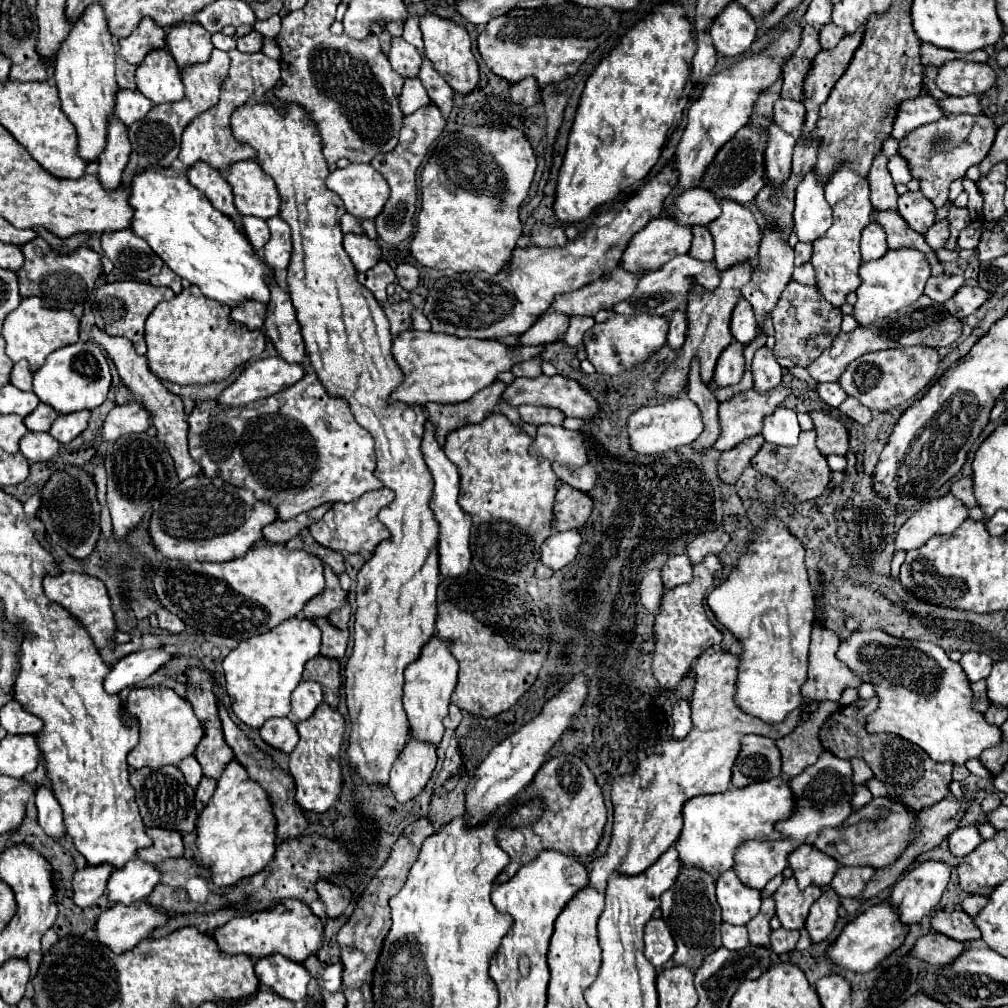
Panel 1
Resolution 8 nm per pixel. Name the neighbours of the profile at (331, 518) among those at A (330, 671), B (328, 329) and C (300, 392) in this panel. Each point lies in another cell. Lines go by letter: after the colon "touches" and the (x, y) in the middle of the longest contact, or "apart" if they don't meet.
A: apart
B: touches (381, 521)
C: touches (357, 498)

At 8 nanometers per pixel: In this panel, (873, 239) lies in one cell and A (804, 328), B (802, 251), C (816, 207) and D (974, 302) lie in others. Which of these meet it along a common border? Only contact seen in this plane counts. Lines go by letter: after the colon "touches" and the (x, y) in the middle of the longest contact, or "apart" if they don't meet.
A: apart
B: apart
C: apart
D: apart

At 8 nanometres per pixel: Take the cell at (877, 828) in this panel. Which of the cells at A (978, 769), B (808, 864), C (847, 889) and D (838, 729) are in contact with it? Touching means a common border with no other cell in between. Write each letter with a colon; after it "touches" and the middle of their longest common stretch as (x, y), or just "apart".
A: apart
B: touches (826, 853)
C: touches (859, 865)
D: touches (903, 803)

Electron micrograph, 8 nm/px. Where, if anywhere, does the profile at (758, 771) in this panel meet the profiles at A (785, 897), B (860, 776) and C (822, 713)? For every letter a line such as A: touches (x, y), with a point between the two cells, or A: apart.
A: apart
B: apart
C: touches (780, 757)

